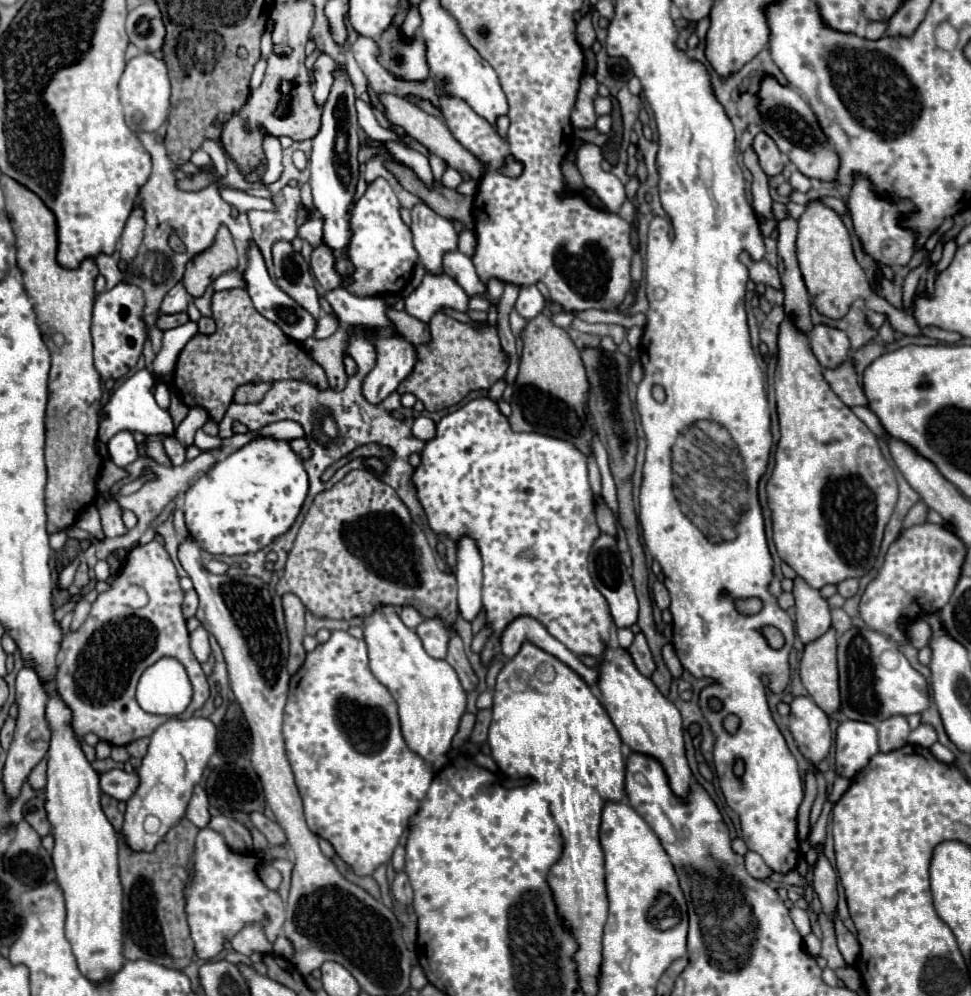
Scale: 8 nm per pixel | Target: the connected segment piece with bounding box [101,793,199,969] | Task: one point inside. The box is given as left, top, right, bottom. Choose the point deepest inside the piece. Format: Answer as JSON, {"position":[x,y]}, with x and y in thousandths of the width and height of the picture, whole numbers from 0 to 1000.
{"position":[158,885]}

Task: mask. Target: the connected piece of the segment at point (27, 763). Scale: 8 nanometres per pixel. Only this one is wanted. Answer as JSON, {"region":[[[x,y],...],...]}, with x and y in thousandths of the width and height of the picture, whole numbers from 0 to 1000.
{"region":[[[28,668],[20,674],[18,678],[18,708],[20,708],[20,718],[18,718],[18,732],[13,738],[13,746],[9,750],[9,758],[5,764],[5,772],[3,772],[3,786],[5,786],[5,794],[11,800],[20,798],[20,792],[24,788],[24,784],[30,780],[32,772],[48,758],[50,754],[50,746],[53,746],[53,732],[50,726],[46,722],[46,708],[50,702],[50,686],[46,686],[36,668]]]}

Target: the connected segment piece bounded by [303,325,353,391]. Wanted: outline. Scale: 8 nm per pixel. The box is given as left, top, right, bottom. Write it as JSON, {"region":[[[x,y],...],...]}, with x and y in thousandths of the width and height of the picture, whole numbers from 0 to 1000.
{"region":[[[349,326],[349,330],[339,338],[339,340],[322,340],[318,338],[312,346],[316,350],[316,354],[326,360],[329,366],[333,366],[337,379],[339,379],[339,387],[343,391],[353,391],[357,384],[357,377],[353,365],[353,357],[355,348],[359,342],[359,332],[364,334],[361,328]]]}

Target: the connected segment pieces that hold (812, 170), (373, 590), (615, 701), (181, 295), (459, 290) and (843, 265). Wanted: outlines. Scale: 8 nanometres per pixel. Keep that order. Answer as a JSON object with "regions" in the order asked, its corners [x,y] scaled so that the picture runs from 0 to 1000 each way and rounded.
{"regions":[[[[788,79],[788,83],[784,83],[784,119],[786,132],[800,144],[800,148],[821,166],[827,176],[854,184],[862,182],[864,156],[854,138],[848,134],[835,105],[817,87],[804,87],[802,83],[796,83],[796,79]]],[[[382,473],[357,475],[322,503],[298,553],[285,595],[306,597],[324,619],[359,623],[384,613],[390,605],[399,605],[423,607],[438,621],[456,619],[467,628],[471,619],[469,575],[460,577],[450,571],[436,531],[425,519],[421,523],[421,517],[411,497]]],[[[642,650],[623,652],[623,660],[617,668],[615,692],[619,694],[621,708],[631,728],[635,730],[642,746],[648,748],[650,754],[666,756],[677,764],[681,764],[693,796],[699,800],[705,800],[712,788],[712,772],[705,760],[705,742],[703,742],[699,712],[673,688],[668,680],[658,676],[648,654]]],[[[182,284],[174,296],[168,300],[166,304],[166,316],[178,316],[178,314],[188,314],[193,312],[193,304],[195,304],[195,296],[188,288],[188,284]]],[[[440,274],[434,286],[417,300],[417,312],[440,324],[454,310],[469,310],[479,314],[483,310],[483,300],[485,298],[477,292],[477,288],[467,284],[460,274]]],[[[843,200],[833,202],[829,214],[823,218],[821,260],[823,260],[823,268],[827,274],[831,292],[839,298],[837,304],[843,314],[848,314],[856,320],[866,320],[866,318],[870,318],[870,314],[874,312],[874,308],[881,300],[889,300],[895,310],[913,316],[913,320],[922,332],[926,332],[930,336],[949,336],[949,330],[944,328],[944,324],[938,316],[940,310],[922,310],[909,298],[899,294],[899,290],[891,278],[891,272],[887,270],[887,266],[883,264],[883,260],[878,256],[876,238],[874,238],[870,224],[858,210],[848,206]]]]}

